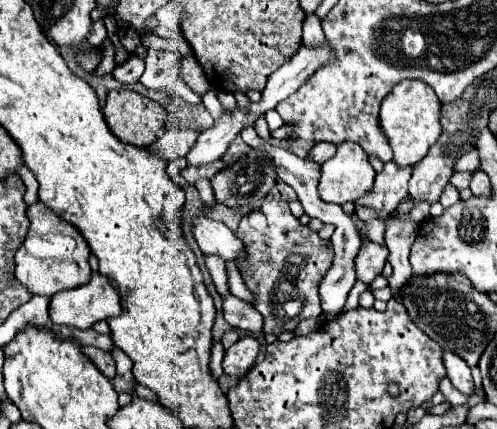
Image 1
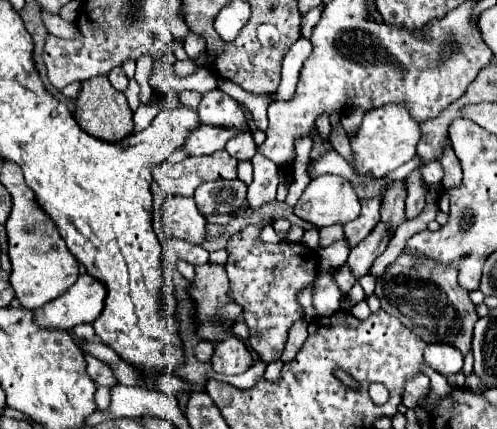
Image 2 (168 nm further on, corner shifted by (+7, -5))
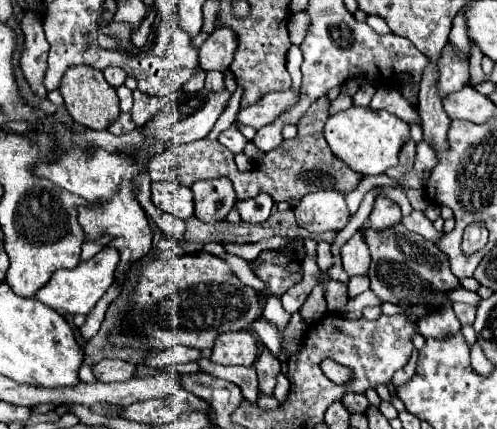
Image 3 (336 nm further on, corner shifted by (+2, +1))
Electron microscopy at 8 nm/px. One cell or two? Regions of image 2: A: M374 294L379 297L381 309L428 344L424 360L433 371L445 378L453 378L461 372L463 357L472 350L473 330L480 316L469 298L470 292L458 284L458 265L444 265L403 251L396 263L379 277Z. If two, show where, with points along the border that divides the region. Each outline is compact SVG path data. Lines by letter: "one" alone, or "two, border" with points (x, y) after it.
A: two, border (428, 345), (431, 343), (447, 343), (455, 347), (463, 356)

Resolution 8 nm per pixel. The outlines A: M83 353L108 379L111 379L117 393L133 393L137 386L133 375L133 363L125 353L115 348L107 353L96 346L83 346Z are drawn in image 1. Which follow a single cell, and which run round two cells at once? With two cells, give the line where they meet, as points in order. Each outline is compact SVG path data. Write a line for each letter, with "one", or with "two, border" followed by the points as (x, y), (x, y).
A: two, border (111, 353), (116, 363), (116, 373), (113, 376), (113, 380)

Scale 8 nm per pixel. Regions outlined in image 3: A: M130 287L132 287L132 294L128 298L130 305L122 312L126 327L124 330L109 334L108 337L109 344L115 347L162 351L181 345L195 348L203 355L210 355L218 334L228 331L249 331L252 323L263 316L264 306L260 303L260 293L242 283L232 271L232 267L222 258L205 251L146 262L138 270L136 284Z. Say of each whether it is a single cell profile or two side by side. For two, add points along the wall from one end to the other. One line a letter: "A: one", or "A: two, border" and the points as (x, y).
A: one

